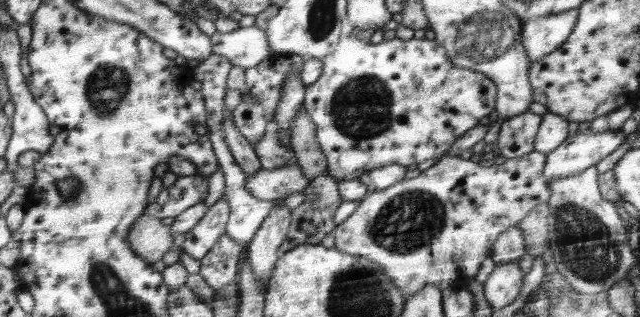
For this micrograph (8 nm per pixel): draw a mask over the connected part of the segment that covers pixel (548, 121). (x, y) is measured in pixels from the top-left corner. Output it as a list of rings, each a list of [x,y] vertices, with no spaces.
[[[550,111],[545,113],[539,132],[536,134],[536,150],[548,155],[557,146],[563,144],[567,140],[567,136],[569,136],[567,124],[569,124],[567,118]]]

